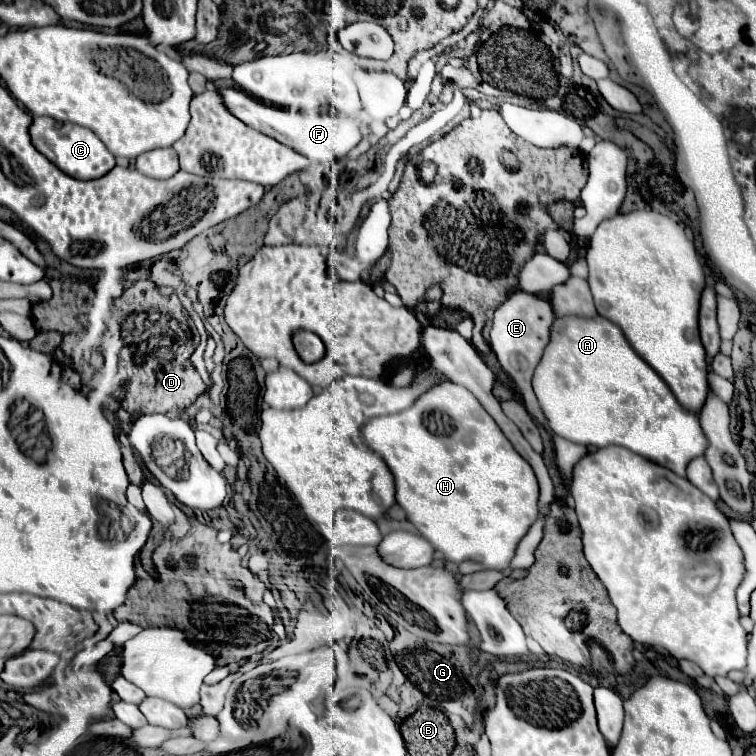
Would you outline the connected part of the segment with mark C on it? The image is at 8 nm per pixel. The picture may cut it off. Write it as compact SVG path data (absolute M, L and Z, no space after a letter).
M35 116L31 128L29 128L31 140L35 148L45 154L59 170L67 172L69 176L75 176L79 180L95 180L107 174L115 166L115 156L107 150L107 146L101 142L101 138L87 128L81 128L73 122L59 122L51 116Z

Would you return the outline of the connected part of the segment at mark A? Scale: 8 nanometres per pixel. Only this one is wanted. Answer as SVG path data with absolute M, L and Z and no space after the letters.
M557 318L551 326L551 340L545 354L535 368L533 390L549 428L557 436L571 442L597 448L619 444L673 470L679 476L685 476L687 464L693 458L703 456L703 450L707 448L707 436L699 426L699 414L691 414L679 406L663 378L647 366L647 362L629 346L619 326L607 318Z

